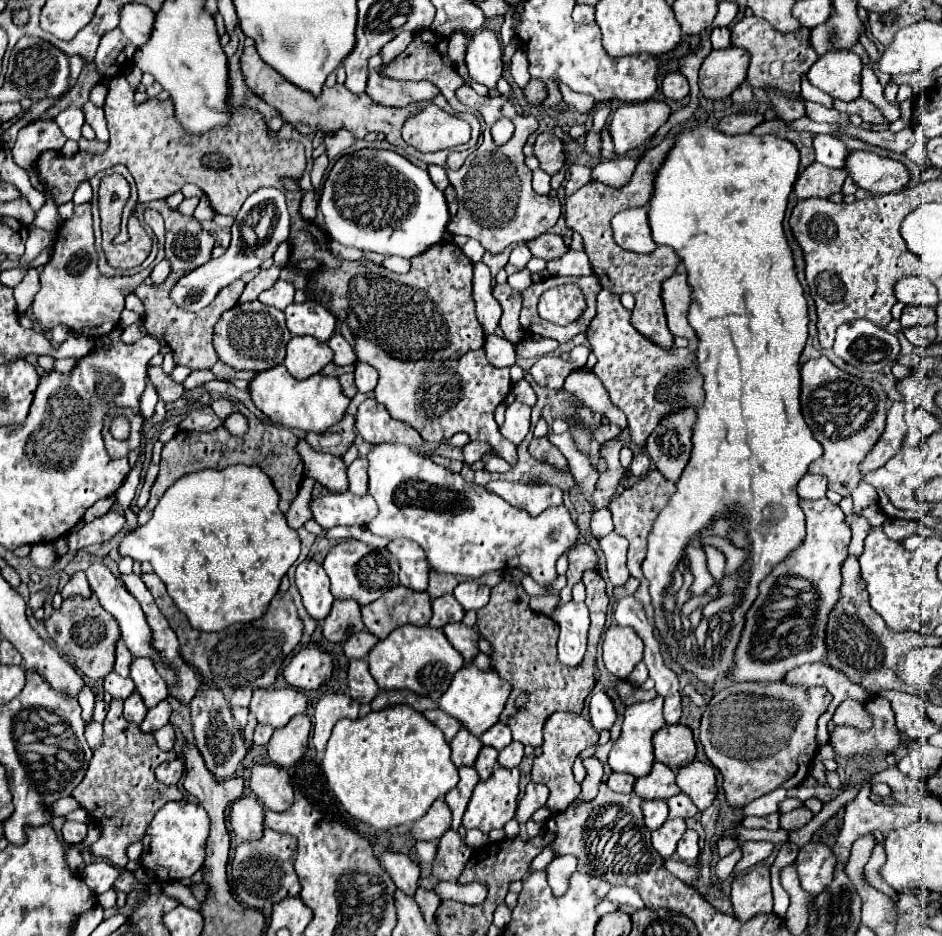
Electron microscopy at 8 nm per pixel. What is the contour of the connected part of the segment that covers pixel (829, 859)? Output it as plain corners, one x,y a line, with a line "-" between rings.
806,844
800,848
798,854
798,876
802,882
802,888
810,892
812,896
820,894
824,886
828,886
834,870
834,854
828,850
826,844

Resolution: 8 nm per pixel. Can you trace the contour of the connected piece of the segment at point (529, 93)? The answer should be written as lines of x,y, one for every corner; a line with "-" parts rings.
532,78
532,80
522,88
522,92
524,92
528,104
532,104
532,106
540,106
540,104
544,102
544,98
546,98
546,86
544,86
544,82
540,82
540,80
536,80
536,78

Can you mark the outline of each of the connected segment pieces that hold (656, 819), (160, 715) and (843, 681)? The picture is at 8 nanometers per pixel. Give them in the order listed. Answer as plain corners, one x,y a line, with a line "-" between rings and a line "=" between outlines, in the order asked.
644,800
642,802
642,814
644,814
646,828
656,830
668,818
668,804
660,802
660,800
=
168,700
160,702
158,706
154,706
154,708
150,708
150,710
148,710
148,714
146,714
144,722
140,724
140,730
144,730
144,732
156,732
158,728
162,728
162,726
166,726
166,724
168,724
170,712
172,712
172,708
170,708
=
826,662
800,666
800,668
792,670
792,674
788,674
784,678
784,682
788,682
788,684
806,684
806,686
824,686
834,696
830,708
820,716
820,722
818,722
818,742
820,744
828,742
828,730
826,730
826,726
832,720
836,708
844,700
852,698
852,700
858,700
858,702
866,704
872,698
872,694
868,690
864,690
862,686
856,686
854,682
850,682
846,678
844,672
832,668

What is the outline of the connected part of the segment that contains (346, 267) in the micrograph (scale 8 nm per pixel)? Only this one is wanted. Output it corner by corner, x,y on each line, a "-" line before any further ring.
286,190
284,194
292,216
292,234
288,240
292,248
290,258
316,258
322,262
322,268
312,274
310,286
332,294
330,304
334,316
346,320
352,332
356,330
360,336
368,336
400,360
446,360
484,346
484,332
476,320
472,298
472,262
454,242
444,240
412,258
408,274
388,272
384,266
368,260
336,260
328,250
330,238
298,214
302,190

